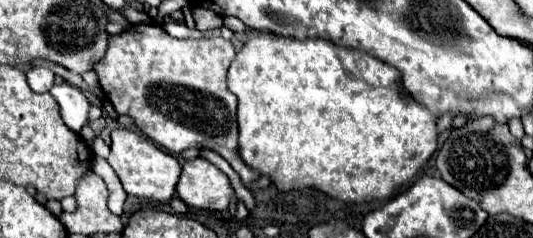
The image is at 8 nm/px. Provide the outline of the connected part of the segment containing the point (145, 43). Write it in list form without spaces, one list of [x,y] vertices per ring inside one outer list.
[[[133,24],[125,32],[107,38],[107,52],[103,60],[95,64],[101,90],[113,104],[115,112],[133,118],[135,126],[169,152],[183,152],[187,148],[209,148],[221,154],[231,168],[241,176],[243,184],[251,184],[259,174],[245,166],[237,156],[237,98],[225,84],[225,74],[235,58],[235,48],[225,38],[173,38],[157,24]]]

